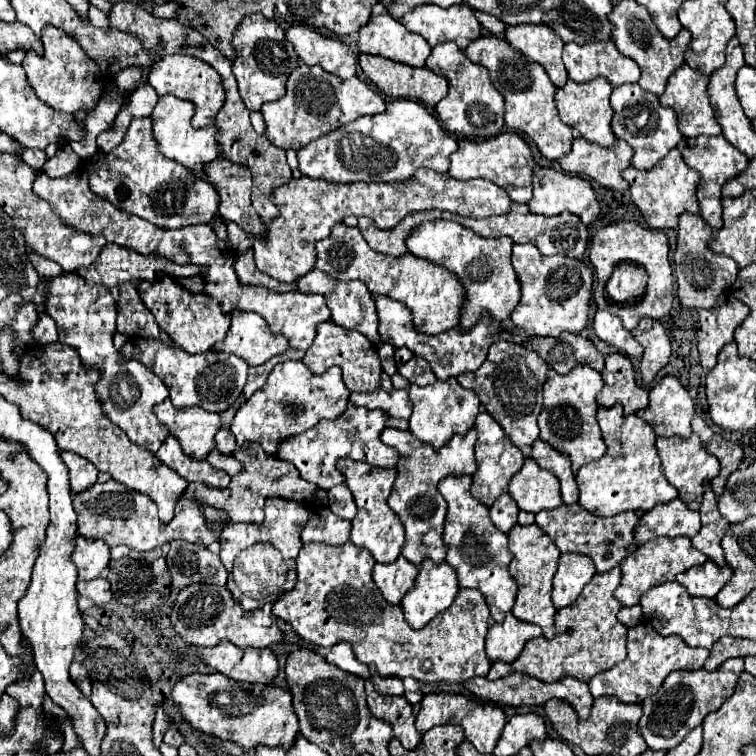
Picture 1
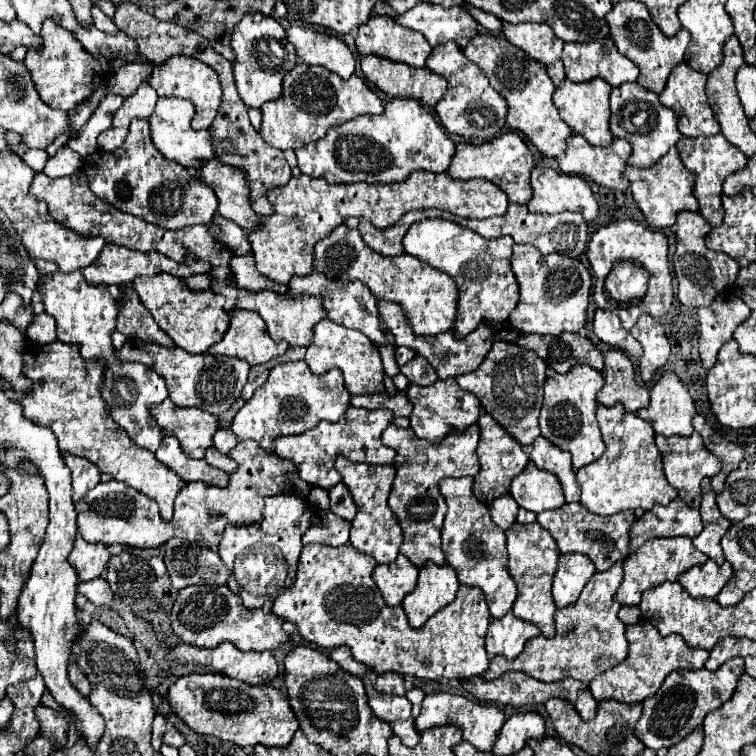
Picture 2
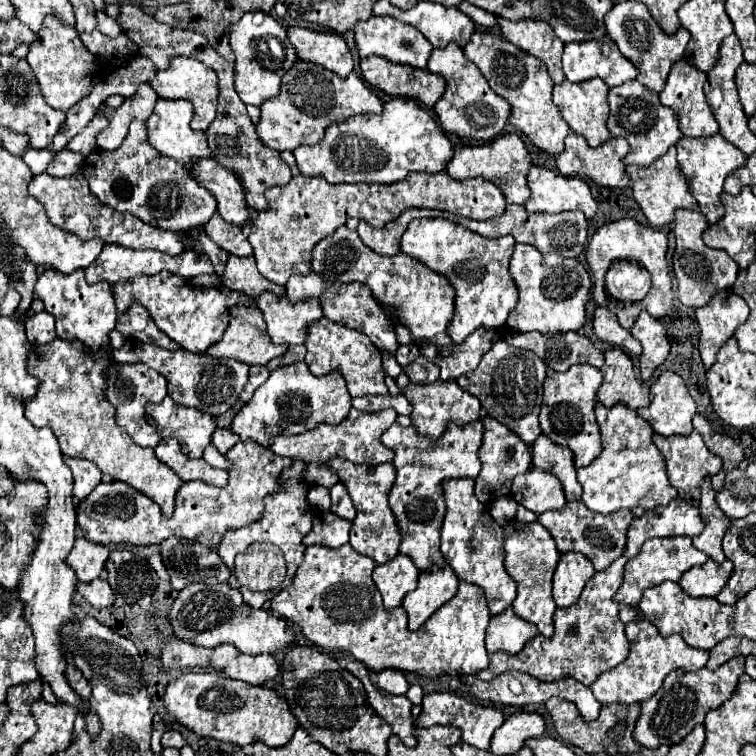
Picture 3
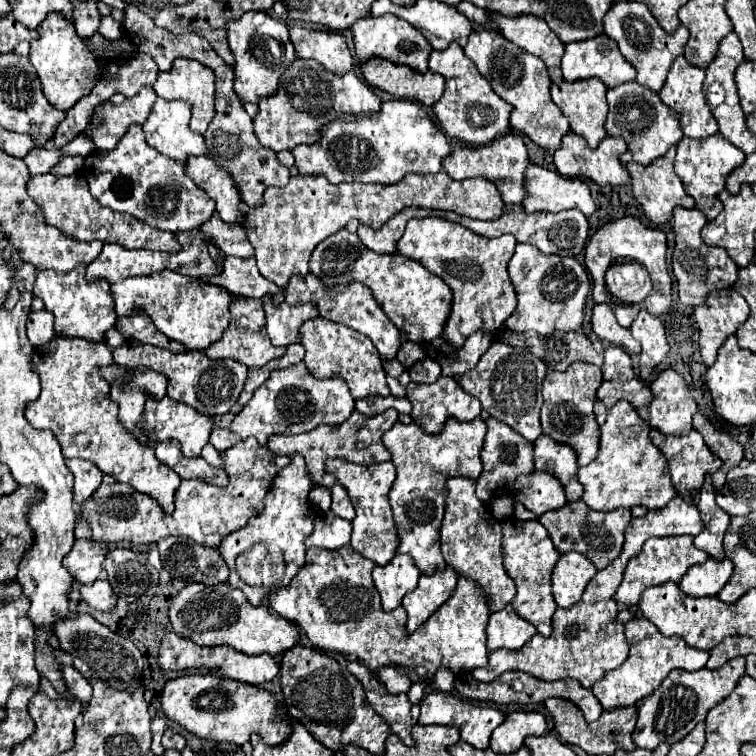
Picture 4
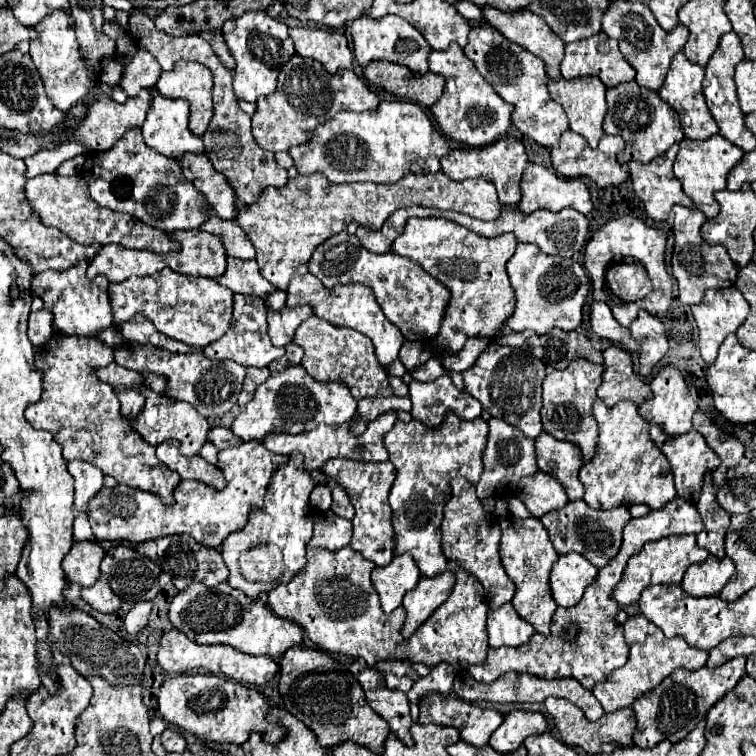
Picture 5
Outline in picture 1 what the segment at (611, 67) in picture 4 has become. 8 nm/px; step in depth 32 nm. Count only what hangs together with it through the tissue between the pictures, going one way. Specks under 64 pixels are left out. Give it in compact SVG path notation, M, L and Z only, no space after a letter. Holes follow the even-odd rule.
M614 42L586 46L566 44L562 58L570 80L574 82L588 82L596 76L602 76L614 86L622 86L628 82L638 82L640 78L638 64L620 54L614 48Z

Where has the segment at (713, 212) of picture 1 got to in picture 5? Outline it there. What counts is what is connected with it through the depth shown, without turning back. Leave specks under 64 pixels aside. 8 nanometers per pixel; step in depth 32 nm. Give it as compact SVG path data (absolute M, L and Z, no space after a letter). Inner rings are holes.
M714 134L706 140L690 140L684 138L680 144L680 150L676 154L674 162L674 174L682 182L684 192L694 200L694 206L706 214L706 218L714 218L720 212L720 206L714 198L718 190L726 188L726 178L728 172L742 160L744 150L736 148L732 142L722 138L720 134Z

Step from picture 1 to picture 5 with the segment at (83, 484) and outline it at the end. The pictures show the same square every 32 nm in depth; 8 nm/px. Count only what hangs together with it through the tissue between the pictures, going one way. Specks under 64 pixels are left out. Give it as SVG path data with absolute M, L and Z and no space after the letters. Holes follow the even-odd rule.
M70 460L68 472L74 476L74 504L84 512L88 500L102 488L102 470L86 460Z

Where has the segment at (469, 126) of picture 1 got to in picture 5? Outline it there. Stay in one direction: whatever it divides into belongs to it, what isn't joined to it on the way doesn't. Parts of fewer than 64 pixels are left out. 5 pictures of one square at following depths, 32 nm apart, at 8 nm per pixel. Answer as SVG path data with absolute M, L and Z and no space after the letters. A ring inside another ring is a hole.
M450 44L448 50L430 52L430 70L436 74L442 74L446 78L444 94L440 100L430 108L440 130L452 138L458 140L466 146L480 148L488 146L490 142L504 138L512 126L510 116L512 116L512 104L504 102L492 88L490 84L480 76L480 72L474 68L474 64L468 60L468 56L462 52L458 44Z

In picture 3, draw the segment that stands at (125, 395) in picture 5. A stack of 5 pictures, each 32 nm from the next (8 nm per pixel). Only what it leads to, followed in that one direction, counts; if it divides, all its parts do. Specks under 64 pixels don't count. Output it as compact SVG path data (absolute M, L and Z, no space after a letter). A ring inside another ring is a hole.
M112 362L114 372L106 378L108 388L104 396L108 396L108 402L116 408L116 422L130 434L130 438L144 446L144 448L156 448L160 442L158 430L148 422L146 418L146 404L148 402L162 402L166 398L166 380L164 376L156 374L148 366L136 366L136 364L116 364Z

